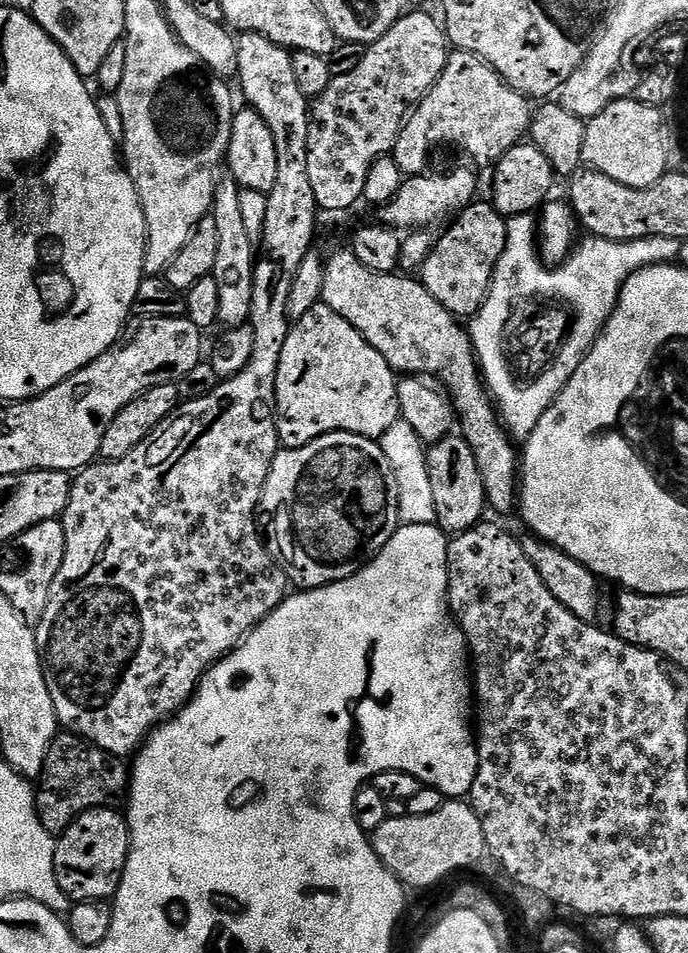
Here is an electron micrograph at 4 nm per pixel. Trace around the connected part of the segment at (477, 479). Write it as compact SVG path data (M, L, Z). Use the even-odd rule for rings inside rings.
M453 434L431 445L426 452L426 470L430 474L430 486L434 486L436 524L444 533L465 532L485 519L488 499L482 486L482 474L474 450L470 450L463 435Z

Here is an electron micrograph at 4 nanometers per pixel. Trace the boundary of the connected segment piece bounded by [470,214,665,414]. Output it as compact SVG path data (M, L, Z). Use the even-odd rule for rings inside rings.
M525 214L508 220L504 256L498 258L496 279L493 288L488 292L486 302L471 317L470 335L478 362L486 362L485 372L502 374L510 390L506 398L522 408L538 408L541 414L546 414L548 407L570 382L574 370L578 370L578 366L592 349L593 342L616 309L620 291L627 280L639 268L646 268L649 264L665 259L665 245L652 238L622 241L596 238L591 242L592 248L577 247L565 262L559 266L549 266L541 259L538 247L537 217ZM524 292L556 292L556 296L568 296L568 300L572 300L572 304L580 308L580 324L576 324L576 332L572 332L572 340L568 340L568 352L564 352L564 356L556 360L556 368L552 368L552 372L548 372L548 376L544 376L540 384L532 384L532 388L516 388L516 384L512 384L512 376L508 376L508 368L504 368L504 356L500 356L500 328L504 328L504 320L508 320L508 304L512 304L512 296L524 296Z

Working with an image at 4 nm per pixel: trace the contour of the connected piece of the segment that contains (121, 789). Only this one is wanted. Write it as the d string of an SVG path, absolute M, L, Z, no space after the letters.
M64 730L52 739L38 783L36 817L48 832L59 834L86 810L115 805L115 800L123 801L130 787L130 768L121 757Z

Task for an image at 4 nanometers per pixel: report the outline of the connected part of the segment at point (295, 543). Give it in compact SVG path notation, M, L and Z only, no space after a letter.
M331 432L325 436L319 436L317 440L301 448L284 448L277 452L270 474L266 478L264 493L260 495L259 511L258 520L262 525L269 552L278 561L279 567L283 568L284 573L288 575L289 581L300 590L321 588L336 580L350 578L355 574L357 566L363 565L369 558L380 553L386 546L386 542L390 542L393 534L402 527L398 510L398 486L394 474L390 470L390 462L386 462L386 454L382 454L377 441L368 440L353 432Z

